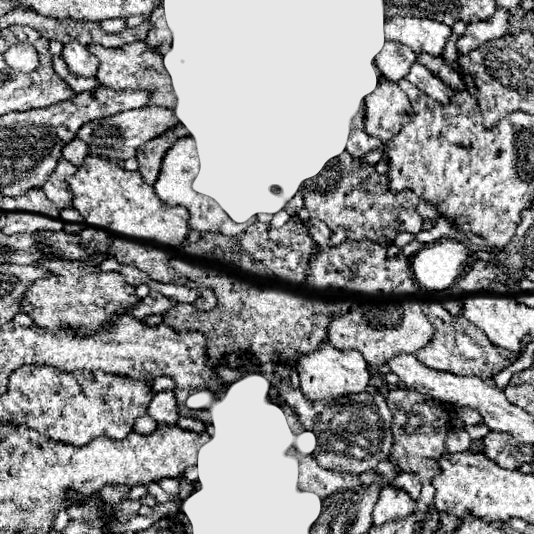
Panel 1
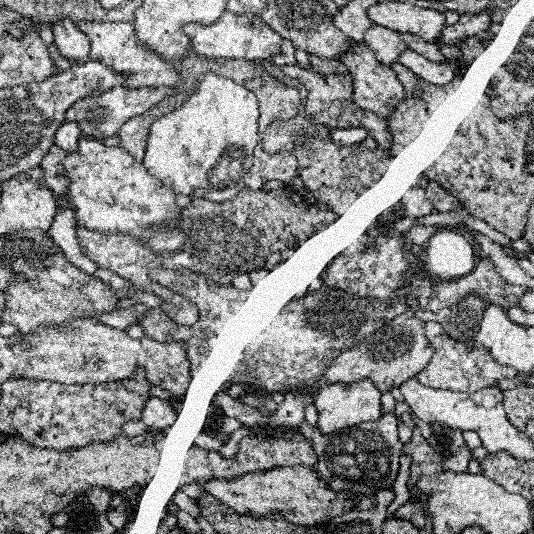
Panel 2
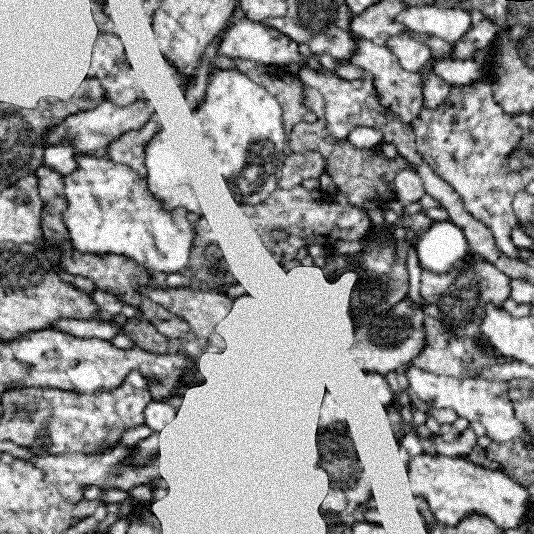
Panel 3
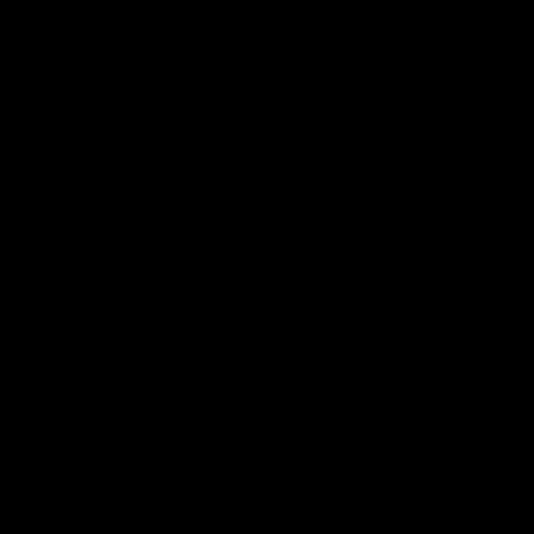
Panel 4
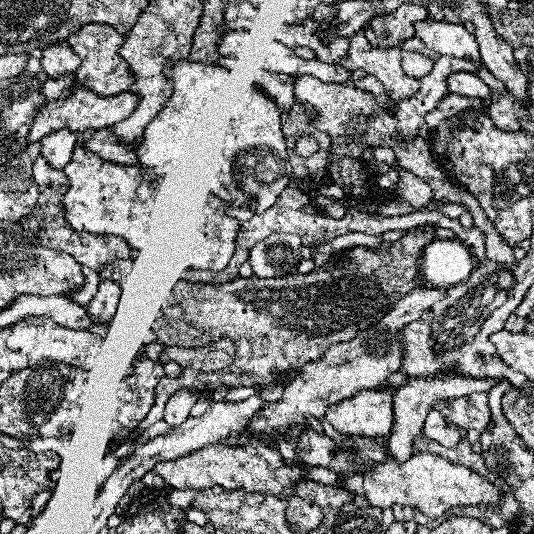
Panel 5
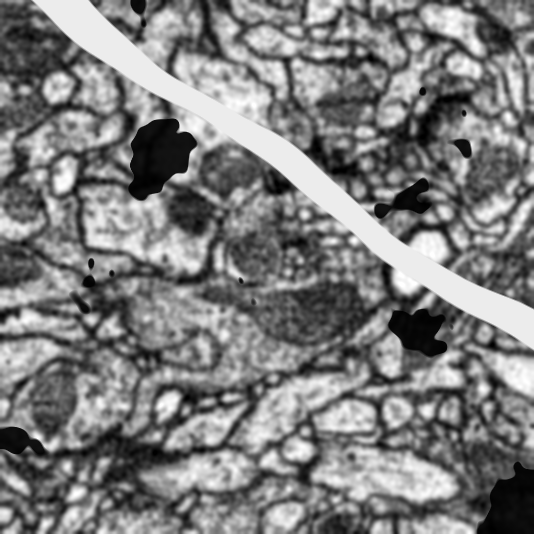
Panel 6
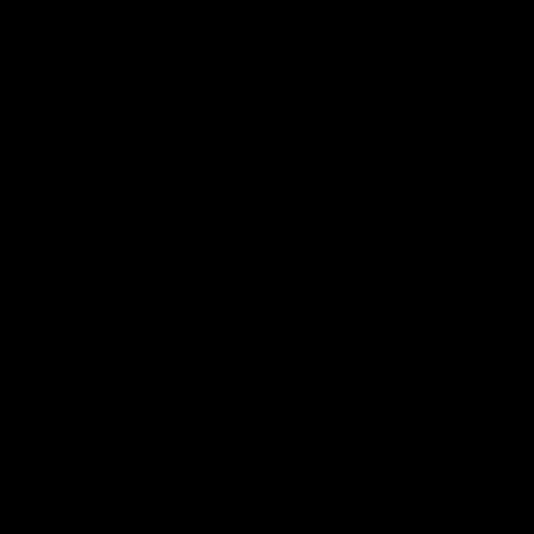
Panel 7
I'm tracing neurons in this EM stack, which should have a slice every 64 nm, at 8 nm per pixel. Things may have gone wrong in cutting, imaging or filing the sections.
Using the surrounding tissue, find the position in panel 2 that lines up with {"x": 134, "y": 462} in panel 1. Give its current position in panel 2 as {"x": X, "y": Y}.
{"x": 125, "y": 466}

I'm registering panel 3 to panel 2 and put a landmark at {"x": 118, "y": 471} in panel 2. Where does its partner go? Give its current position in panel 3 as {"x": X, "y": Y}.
{"x": 123, "y": 478}

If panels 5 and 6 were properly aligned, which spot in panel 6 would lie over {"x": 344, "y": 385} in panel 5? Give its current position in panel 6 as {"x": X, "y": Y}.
{"x": 327, "y": 390}

